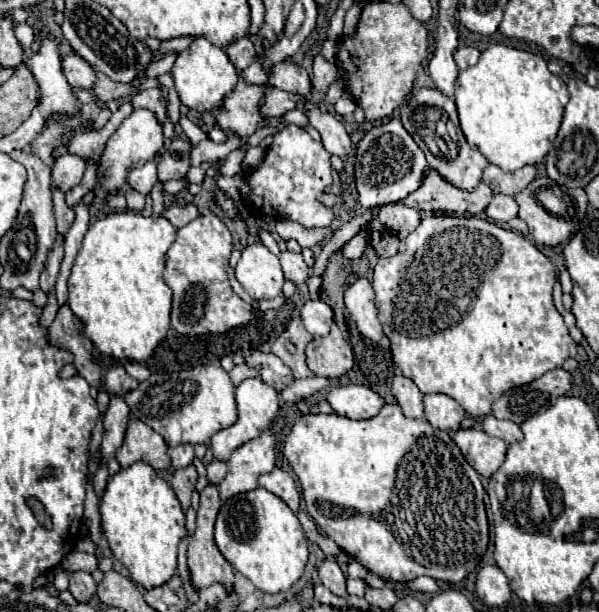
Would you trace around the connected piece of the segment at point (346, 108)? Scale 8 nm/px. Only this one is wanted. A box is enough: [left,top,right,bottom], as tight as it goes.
[335,93,357,117]

